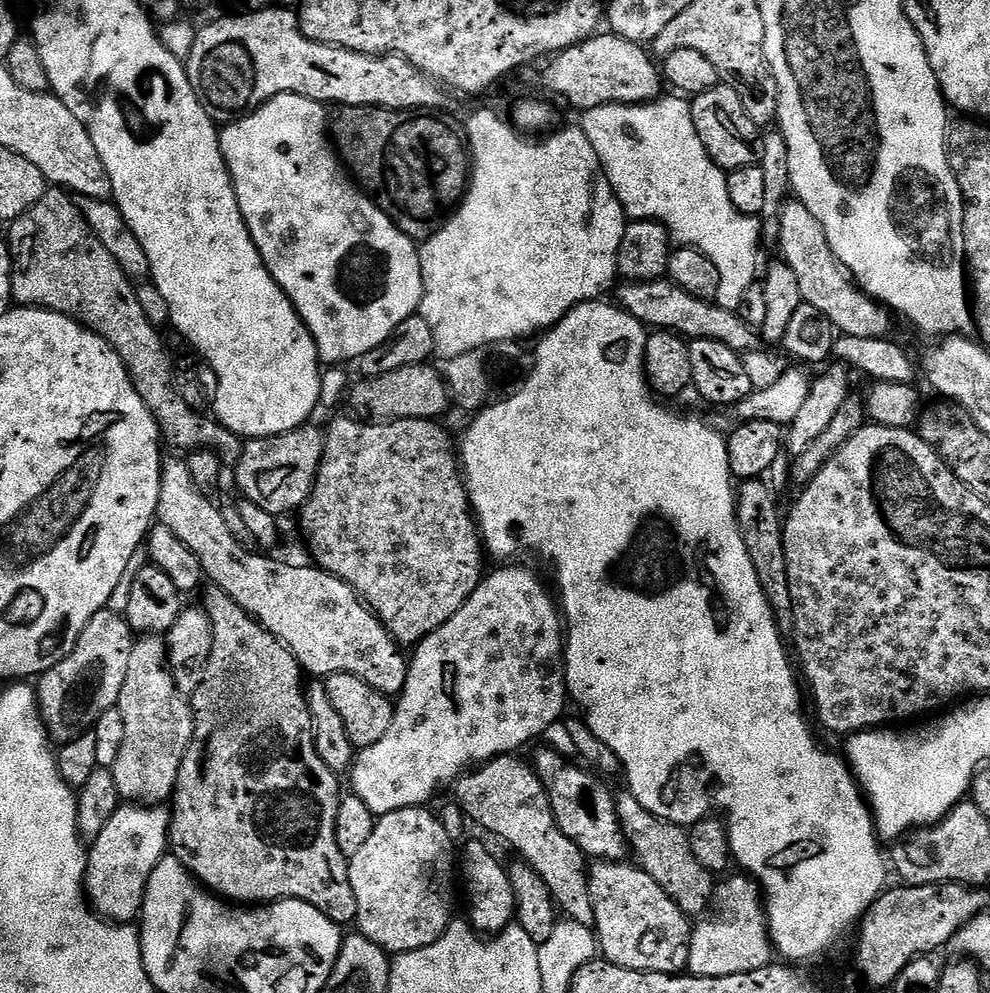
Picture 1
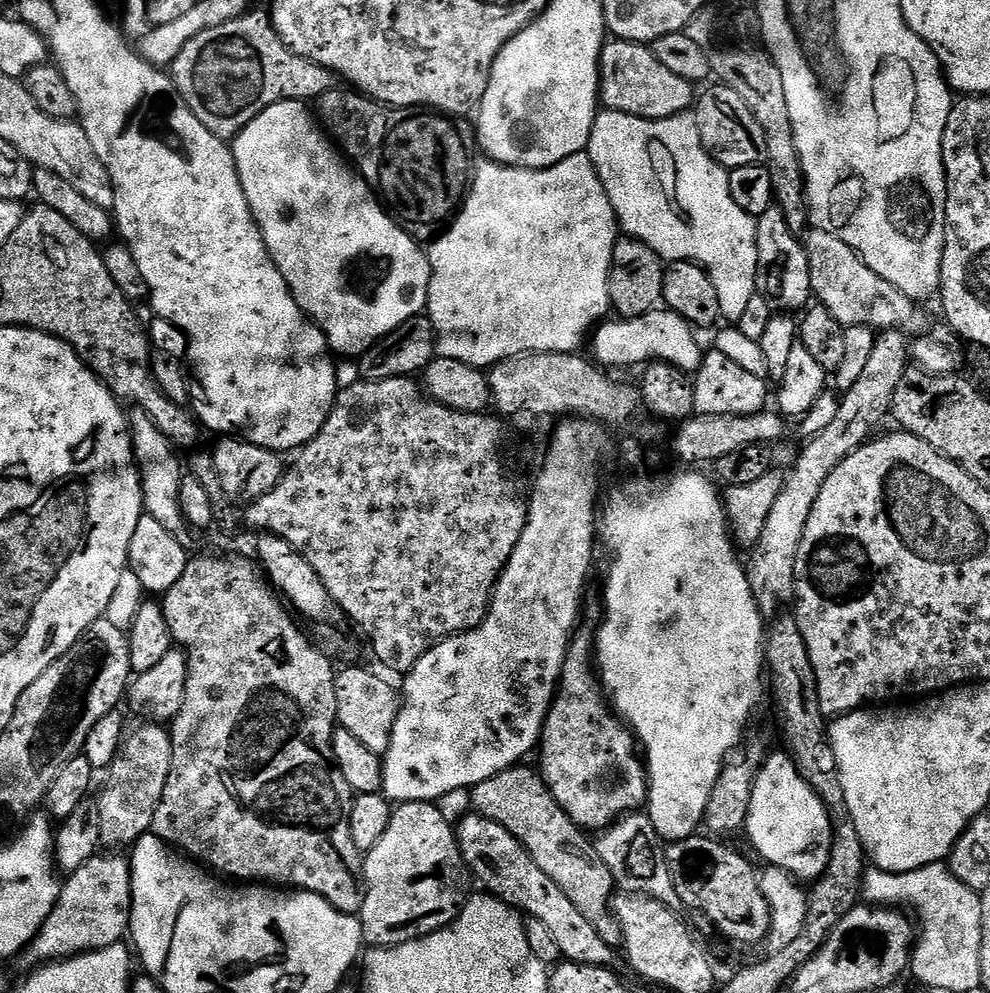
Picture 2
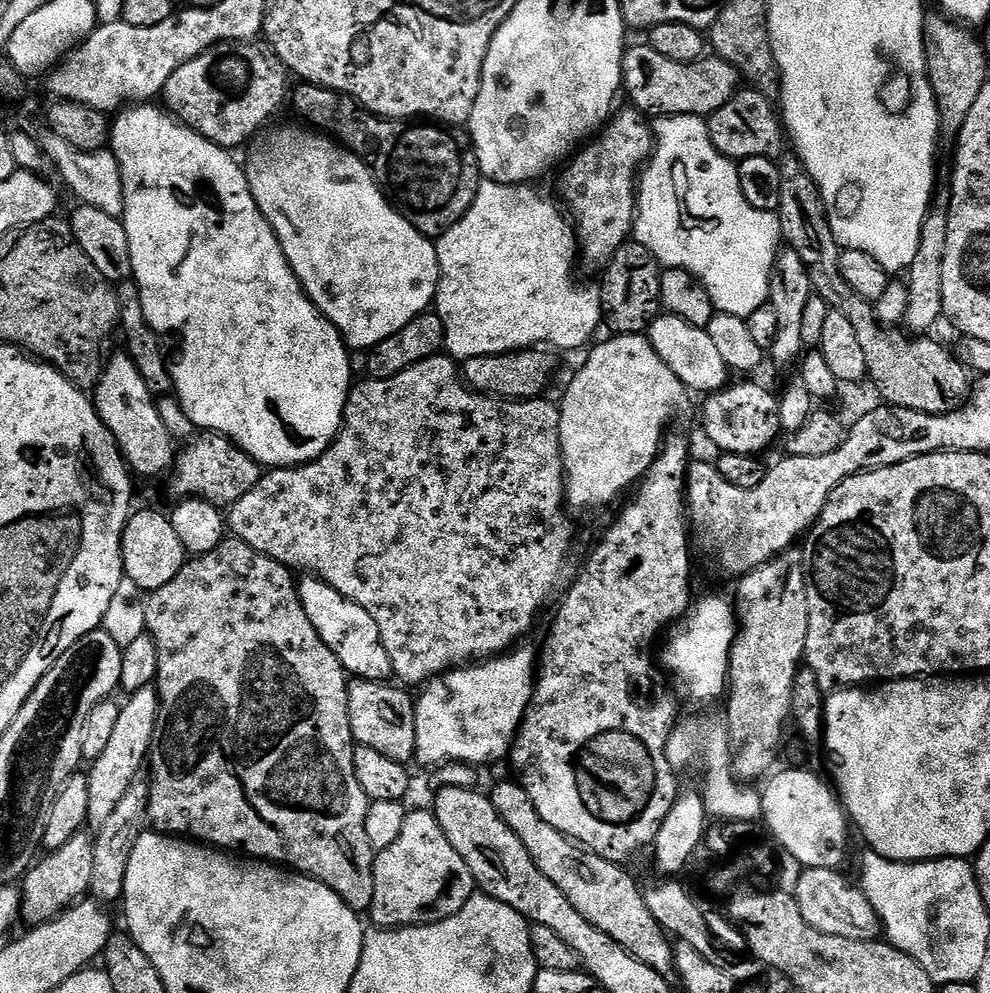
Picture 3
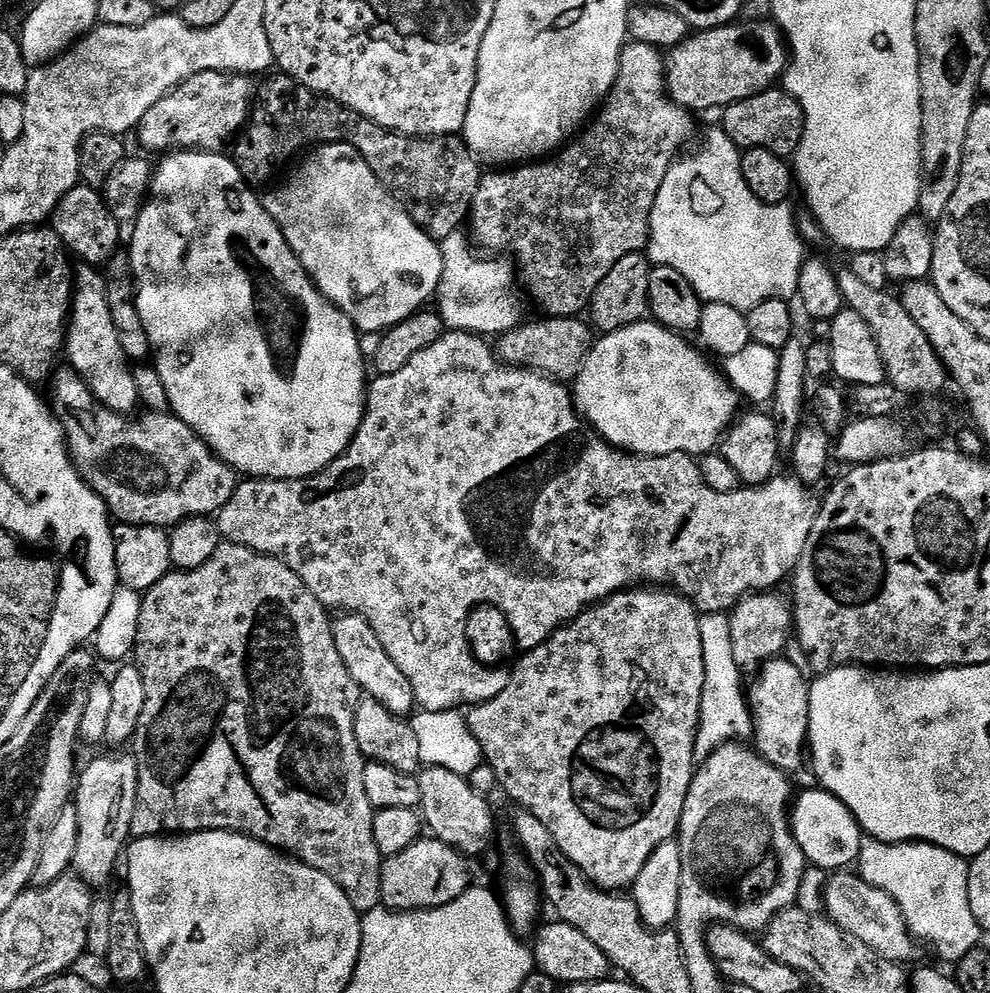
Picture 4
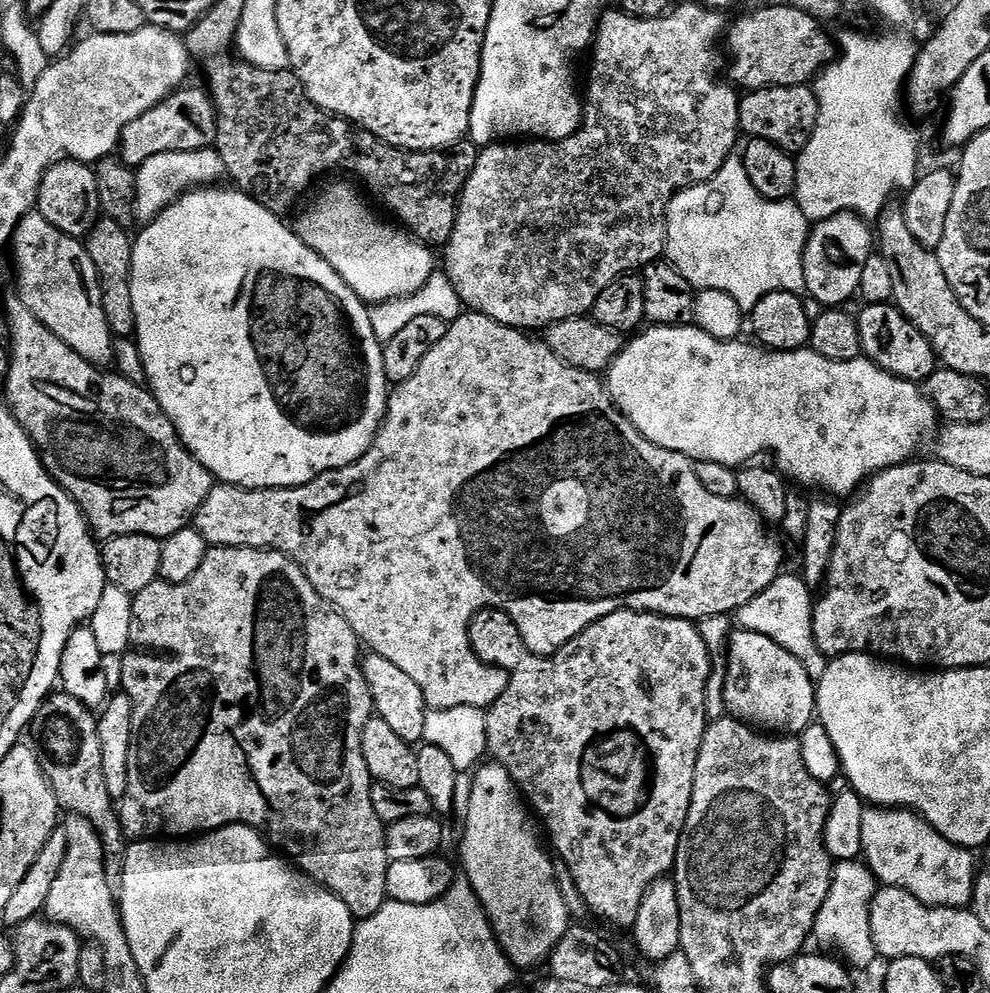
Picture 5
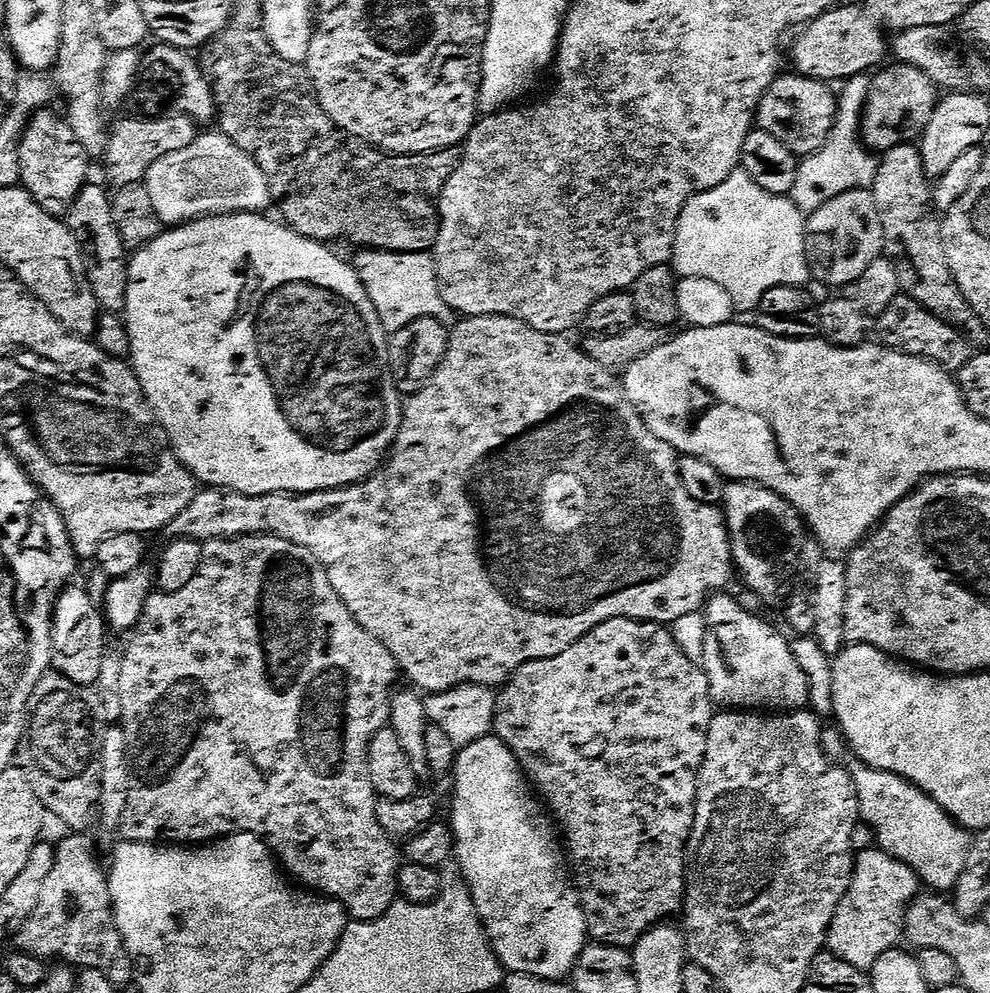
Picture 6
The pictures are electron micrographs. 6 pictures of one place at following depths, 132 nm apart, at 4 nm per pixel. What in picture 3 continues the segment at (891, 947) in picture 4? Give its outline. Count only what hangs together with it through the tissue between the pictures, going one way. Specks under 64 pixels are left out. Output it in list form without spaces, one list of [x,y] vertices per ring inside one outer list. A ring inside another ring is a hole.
[[[834,868],[803,869],[794,893],[798,910],[802,910],[802,918],[806,918],[814,930],[822,930],[822,934],[838,934],[838,938],[855,940],[877,939],[881,935],[882,925],[874,906],[870,906],[863,890],[840,874]]]

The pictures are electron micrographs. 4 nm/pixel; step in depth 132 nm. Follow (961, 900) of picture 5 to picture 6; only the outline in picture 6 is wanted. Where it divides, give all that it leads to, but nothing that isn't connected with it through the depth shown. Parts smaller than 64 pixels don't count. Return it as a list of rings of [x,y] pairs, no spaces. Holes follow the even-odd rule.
[[[863,762],[851,765],[850,771],[858,790],[861,821],[871,826],[872,832],[876,836],[876,844],[895,860],[900,860],[906,866],[914,869],[921,881],[927,887],[928,884],[932,887],[929,889],[940,894],[951,893],[955,889],[962,870],[966,870],[966,862],[972,849],[973,837],[970,835],[969,829],[960,827],[952,819],[950,813],[942,810],[942,806],[938,806],[938,802],[934,802],[932,796],[924,793],[917,784],[902,779],[896,772],[883,772],[877,768],[869,768]]]

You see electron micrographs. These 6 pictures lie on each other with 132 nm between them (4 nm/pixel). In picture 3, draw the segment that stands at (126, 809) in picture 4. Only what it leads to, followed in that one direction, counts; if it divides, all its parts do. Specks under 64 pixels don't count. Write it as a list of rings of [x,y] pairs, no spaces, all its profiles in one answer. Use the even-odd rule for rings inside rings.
[[[149,686],[131,693],[128,701],[120,704],[118,723],[114,725],[114,735],[106,746],[102,758],[91,761],[92,772],[87,773],[90,782],[90,814],[88,824],[99,830],[110,814],[114,814],[130,786],[141,775],[140,767],[145,767],[152,750],[152,739],[156,733],[156,723],[160,713],[160,697],[155,687]]]

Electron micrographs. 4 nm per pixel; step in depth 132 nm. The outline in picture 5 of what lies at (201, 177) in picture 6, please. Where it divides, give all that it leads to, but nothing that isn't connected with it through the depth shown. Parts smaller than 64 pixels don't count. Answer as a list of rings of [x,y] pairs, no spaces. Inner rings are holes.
[[[215,147],[199,148],[189,152],[171,152],[154,154],[147,162],[135,169],[136,174],[136,220],[141,225],[149,224],[162,210],[166,210],[174,201],[183,198],[186,193],[205,186],[216,186],[225,179],[224,163]]]

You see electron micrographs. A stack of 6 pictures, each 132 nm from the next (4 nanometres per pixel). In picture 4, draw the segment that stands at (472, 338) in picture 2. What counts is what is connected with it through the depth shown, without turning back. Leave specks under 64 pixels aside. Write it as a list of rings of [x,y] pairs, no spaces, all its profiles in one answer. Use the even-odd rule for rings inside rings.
[[[463,231],[450,234],[440,244],[442,278],[438,311],[453,332],[473,332],[476,336],[499,338],[517,328],[525,319],[524,304],[516,293],[518,272],[507,259],[475,260],[472,248],[473,241]]]

